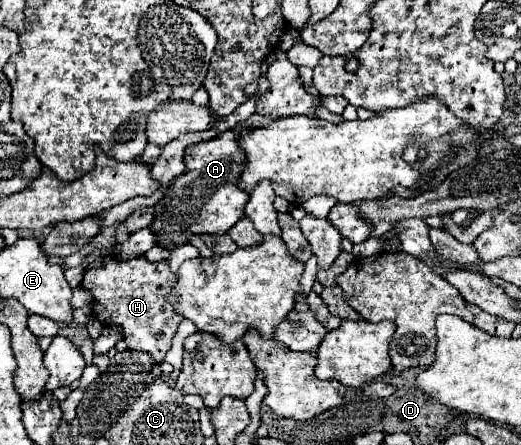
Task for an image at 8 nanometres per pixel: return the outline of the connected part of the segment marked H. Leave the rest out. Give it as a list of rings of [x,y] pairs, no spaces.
[[[135,257],[131,261],[109,259],[105,267],[87,269],[83,275],[83,287],[95,297],[93,311],[97,319],[111,319],[111,323],[103,325],[119,325],[123,329],[123,339],[127,347],[151,353],[155,363],[163,363],[167,351],[171,349],[171,341],[177,333],[177,327],[183,321],[165,299],[165,295],[171,293],[173,283],[175,273],[171,273],[167,261],[149,263],[143,257]]]

